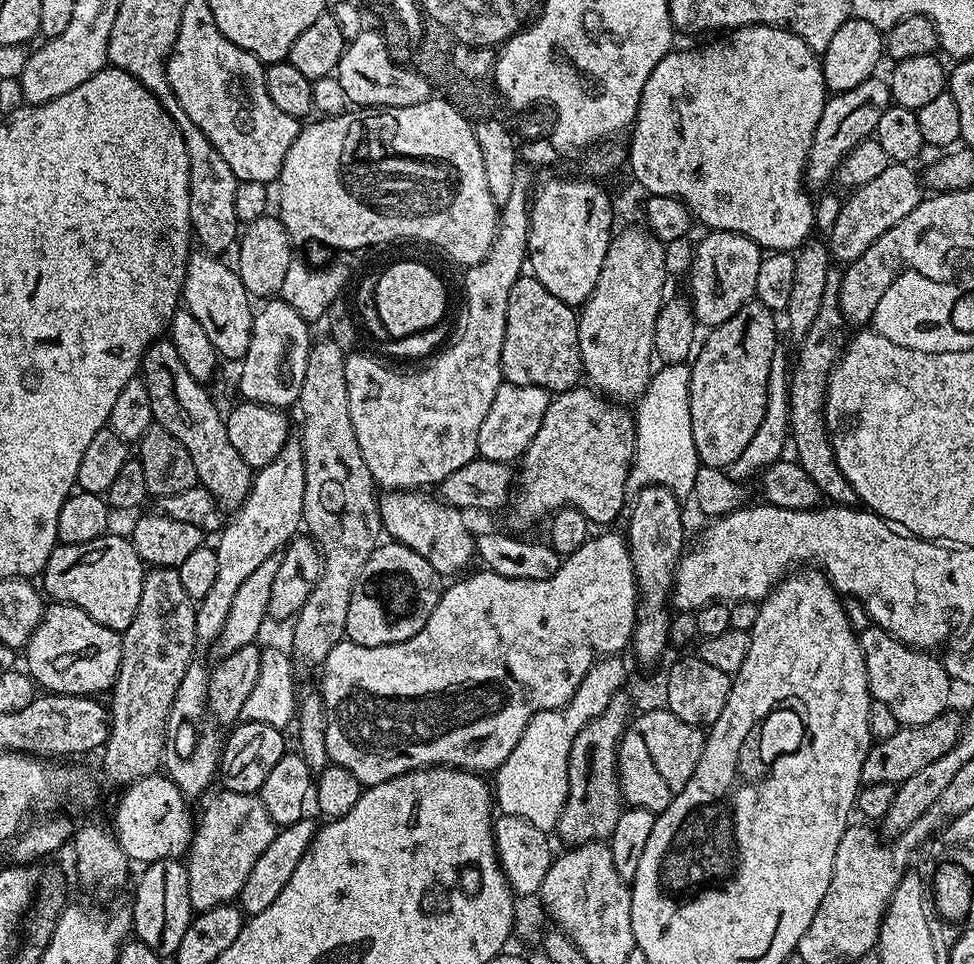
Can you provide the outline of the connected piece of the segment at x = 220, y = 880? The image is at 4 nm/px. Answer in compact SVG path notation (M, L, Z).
M221 791L221 796L216 796L208 804L208 809L204 813L199 813L198 823L195 825L192 834L192 846L186 853L186 867L188 870L188 885L190 886L190 902L192 903L193 913L205 912L214 906L222 906L223 904L231 904L239 897L242 890L242 882L246 882L246 878L250 878L250 870L254 870L254 862L258 862L258 858L262 858L262 850L266 850L266 846L270 846L270 842L274 842L278 831L278 825L272 820L270 814L266 810L266 806L260 801L259 795L251 792L229 792Z

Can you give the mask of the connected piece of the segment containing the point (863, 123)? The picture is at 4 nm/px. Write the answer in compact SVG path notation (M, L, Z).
M876 76L868 78L856 88L835 93L825 101L822 115L814 130L814 138L811 139L810 154L805 168L805 183L809 189L815 190L828 182L830 184L845 155L875 133L882 114L886 114L886 110L893 103L889 81L878 79Z

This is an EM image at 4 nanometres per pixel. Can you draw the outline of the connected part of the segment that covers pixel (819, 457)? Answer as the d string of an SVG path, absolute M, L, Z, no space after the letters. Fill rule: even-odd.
M829 271L826 278L826 294L822 294L818 314L810 330L806 330L803 340L799 341L800 353L797 356L795 353L788 383L788 427L790 441L795 446L794 460L813 479L821 497L828 499L829 496L832 499L829 501L836 506L852 506L857 503L854 486L850 486L842 470L838 470L832 439L828 436L828 427L824 421L824 399L828 393L828 379L831 378L836 363L844 355L846 347L846 321L840 309L840 277L839 271Z

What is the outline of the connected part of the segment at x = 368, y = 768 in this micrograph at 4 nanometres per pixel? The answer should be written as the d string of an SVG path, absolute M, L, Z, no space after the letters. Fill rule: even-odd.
M604 530L604 531L601 531L601 532L604 532L604 533L602 533L602 534L601 534L601 536L596 536L596 535L593 535L593 536L592 536L592 537L591 537L591 538L589 538L589 539L587 539L587 540L586 540L586 541L585 541L585 543L584 543L584 545L583 545L583 546L582 546L582 547L581 547L581 548L580 548L580 549L578 549L578 550L574 550L574 552L573 552L573 553L570 553L570 554L569 554L569 556L565 556L565 557L563 557L563 559L561 559L561 561L560 561L560 569L558 569L558 571L557 571L557 572L556 572L556 573L554 573L554 575L552 575L552 576L546 576L546 577L543 577L543 578L525 578L525 577L522 577L522 576L503 576L503 575L502 575L502 574L498 574L498 573L497 573L497 572L494 572L494 571L491 571L491 570L483 570L483 571L484 571L484 572L476 572L476 573L474 573L474 574L473 574L473 576L468 576L468 575L465 575L465 576L464 576L464 577L463 577L463 578L460 578L460 579L464 579L464 578L465 578L465 580L460 580L460 579L457 579L457 580L456 580L456 581L455 581L455 582L452 582L452 583L456 583L456 582L457 582L457 584L452 584L452 585L450 585L450 586L449 586L449 588L448 588L448 585L447 585L447 587L445 587L445 588L444 588L444 589L443 589L443 591L441 591L441 594L440 594L440 601L439 601L439 602L438 602L438 606L434 606L434 614L430 614L430 618L429 618L429 619L428 619L428 621L427 621L427 622L426 622L426 626L422 626L422 630L418 630L418 634L414 634L414 638L406 638L406 642L398 642L398 643L397 643L397 644L387 644L387 645L386 645L386 646L362 646L362 645L361 645L361 644L355 644L355 642L353 642L353 640L349 640L349 639L347 639L347 638L345 638L345 639L343 639L343 640L341 640L341 641L340 641L340 643L339 643L339 644L336 644L336 645L335 645L335 646L334 646L334 650L330 650L330 654L329 654L329 655L328 655L328 659L327 659L327 660L325 660L325 661L324 661L324 663L323 663L323 665L322 665L322 671L324 671L324 681L322 681L322 682L321 682L321 684L320 684L320 685L318 685L318 691L319 691L319 693L320 693L320 696L321 696L321 698L322 698L322 699L324 699L324 709L325 709L325 710L326 710L326 750L327 750L327 751L328 751L328 759L329 759L329 761L331 761L331 763L334 763L334 764L337 764L337 765L338 765L338 766L342 766L342 767L343 767L343 768L345 768L345 769L346 769L346 770L350 770L350 774L354 774L354 778L358 778L358 782L359 782L359 783L360 783L360 785L362 785L362 786L371 786L371 785L373 785L373 784L381 784L381 783L382 783L382 782L386 782L386 781L387 781L387 780L389 780L389 779L390 779L390 778L394 778L394 777L395 777L395 776L401 776L401 775L402 775L402 774L406 774L406 773L407 773L407 772L413 772L413 771L414 771L414 770L415 770L415 768L431 768L431 767L433 767L433 766L447 766L447 767L449 767L449 768L462 768L462 769L464 769L464 771L465 771L465 772L474 772L474 773L477 773L477 774L492 774L492 773L495 773L495 771L496 771L496 769L497 769L497 768L500 768L500 767L501 767L501 766L502 766L502 762L506 762L506 758L510 758L510 750L514 750L514 746L518 746L518 738L522 738L522 730L526 730L526 726L527 726L527 725L528 725L528 723L529 723L529 722L530 722L530 718L534 718L534 714L538 714L538 713L539 713L539 712L541 712L541 711L542 711L542 710L554 710L554 709L555 709L555 708L560 708L560 707L562 707L562 706L563 706L563 704L565 704L565 703L566 703L566 701L567 701L567 700L569 700L569 698L571 698L571 696L572 696L572 695L573 695L573 694L574 694L574 690L578 690L578 686L579 686L579 685L580 685L580 683L581 683L581 682L582 682L582 678L586 678L586 674L587 674L587 673L588 673L588 671L589 671L589 670L590 670L590 666L591 666L591 665L592 665L592 664L594 664L594 663L596 663L596 661L597 661L597 660L599 660L599 659L601 659L601 658L603 658L603 657L606 657L606 656L615 656L615 655L617 655L617 654L620 654L620 653L623 653L623 651L622 651L622 650L623 650L623 648L625 648L625 649L627 649L627 648L628 648L628 647L629 647L629 645L631 645L631 642L632 642L632 630L633 630L633 628L634 628L634 622L635 622L635 621L636 621L636 606L637 606L637 603L638 603L638 593L637 593L637 590L636 590L636 575L635 575L635 574L634 574L634 570L633 570L633 569L632 569L632 559L631 559L631 558L630 558L630 554L629 554L629 553L628 553L628 542L627 542L627 539L625 539L625 537L624 537L624 536L623 536L623 535L621 535L621 533L620 533L620 536L619 536L619 534L618 534L618 533L616 533L616 532L608 532L608 531L612 531L612 530Z

